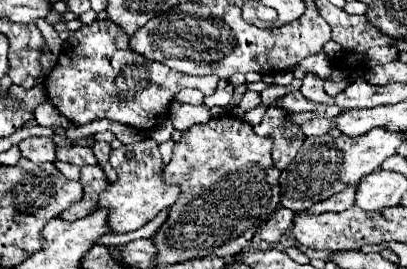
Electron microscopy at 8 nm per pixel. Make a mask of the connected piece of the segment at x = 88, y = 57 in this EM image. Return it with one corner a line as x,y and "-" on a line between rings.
110,20
84,26
74,32
74,38
78,46
60,54
56,68
44,80
50,102
74,124
110,118
136,130
152,130
168,118
168,104
182,88
198,88
204,96
212,96
218,86
214,76
186,76
162,62
150,62
142,54
134,54
130,50
132,36

